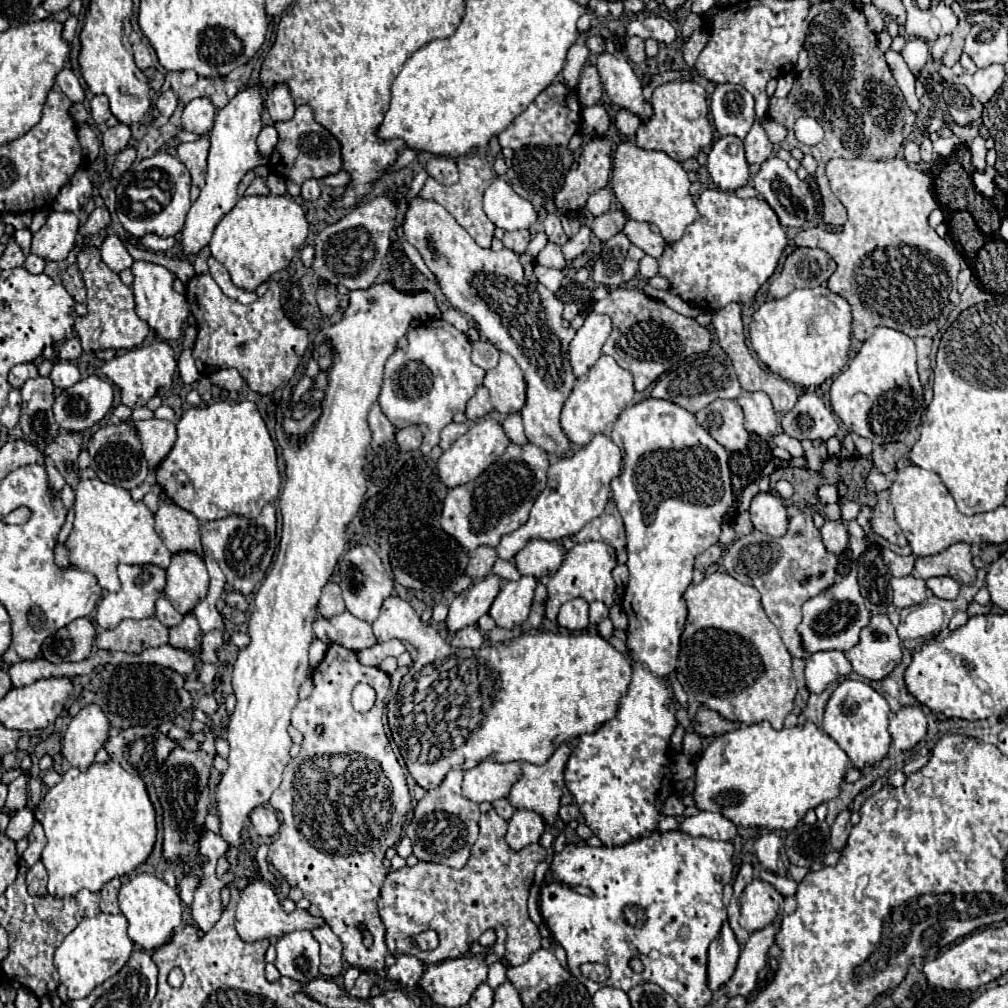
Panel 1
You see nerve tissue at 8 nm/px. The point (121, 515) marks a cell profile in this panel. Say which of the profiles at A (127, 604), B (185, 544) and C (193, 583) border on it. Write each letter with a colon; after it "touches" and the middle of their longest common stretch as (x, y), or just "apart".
A: touches (131, 564)
B: touches (159, 536)
C: touches (169, 561)

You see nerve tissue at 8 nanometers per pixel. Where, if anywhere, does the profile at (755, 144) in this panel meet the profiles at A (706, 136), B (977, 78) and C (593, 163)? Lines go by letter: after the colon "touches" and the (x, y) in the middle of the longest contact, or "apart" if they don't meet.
A: apart
B: apart
C: apart

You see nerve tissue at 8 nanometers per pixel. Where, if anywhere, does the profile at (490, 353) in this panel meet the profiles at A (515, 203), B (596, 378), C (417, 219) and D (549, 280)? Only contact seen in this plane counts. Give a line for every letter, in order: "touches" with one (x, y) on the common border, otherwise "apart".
A: apart
B: apart
C: touches (492, 344)
D: apart

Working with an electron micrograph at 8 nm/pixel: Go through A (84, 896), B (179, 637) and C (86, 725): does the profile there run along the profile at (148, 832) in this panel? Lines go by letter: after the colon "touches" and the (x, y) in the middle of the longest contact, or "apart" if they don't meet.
A: touches (87, 889)
B: apart
C: touches (81, 768)

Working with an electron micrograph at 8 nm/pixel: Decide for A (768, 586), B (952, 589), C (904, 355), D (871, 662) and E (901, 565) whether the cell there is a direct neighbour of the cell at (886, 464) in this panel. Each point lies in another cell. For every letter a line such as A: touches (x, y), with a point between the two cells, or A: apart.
A: apart
B: apart
C: touches (888, 443)
D: apart
E: apart

